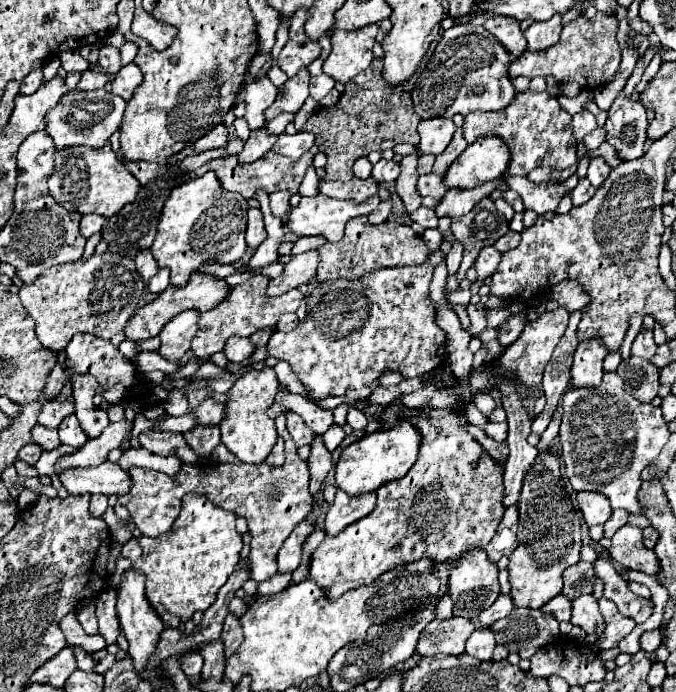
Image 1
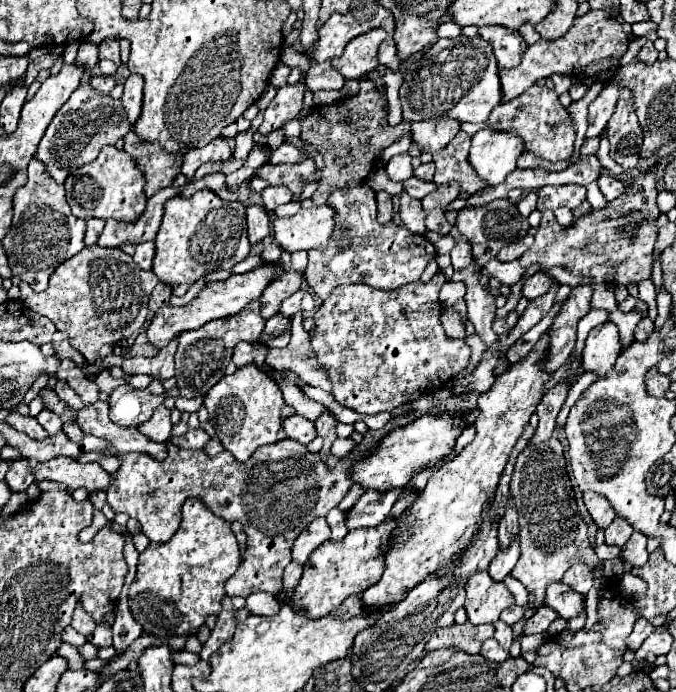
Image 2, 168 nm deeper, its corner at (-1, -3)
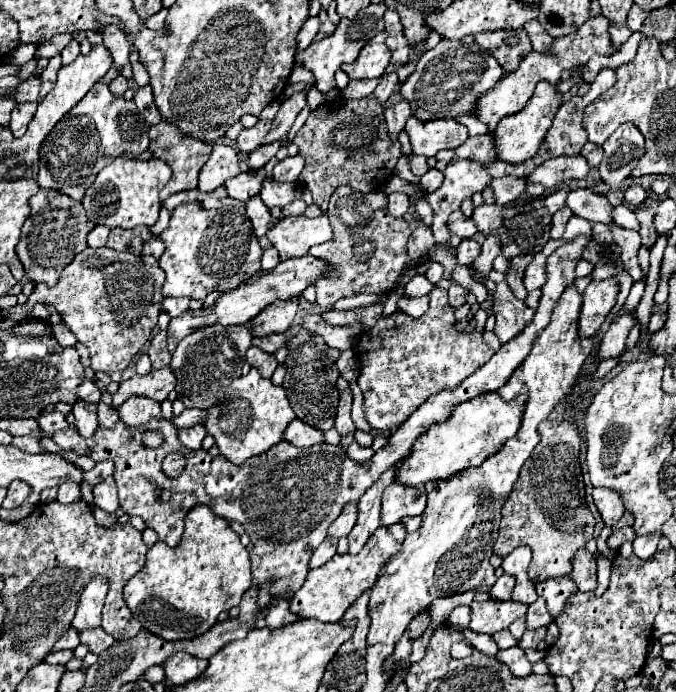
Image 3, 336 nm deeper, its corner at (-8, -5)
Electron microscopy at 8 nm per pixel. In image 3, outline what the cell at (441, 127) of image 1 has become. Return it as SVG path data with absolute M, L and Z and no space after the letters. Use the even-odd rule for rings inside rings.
M408 119L406 131L410 135L410 145L416 155L432 157L440 149L456 149L468 139L468 131L454 119L436 119L436 121L418 121Z

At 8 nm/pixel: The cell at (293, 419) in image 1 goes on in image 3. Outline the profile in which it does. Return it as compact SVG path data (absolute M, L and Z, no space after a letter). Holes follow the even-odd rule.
M294 419L284 431L284 439L298 447L310 447L310 445L322 443L322 433L318 429L312 429L312 425L300 419Z

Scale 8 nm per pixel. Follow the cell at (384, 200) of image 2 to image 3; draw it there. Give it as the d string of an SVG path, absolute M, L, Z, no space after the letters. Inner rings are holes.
M406 193L388 195L388 211L392 217L402 217L410 207L410 197Z

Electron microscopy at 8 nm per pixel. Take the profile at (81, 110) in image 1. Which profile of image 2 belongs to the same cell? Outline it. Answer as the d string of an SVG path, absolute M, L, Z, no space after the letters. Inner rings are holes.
M85 81L49 123L35 157L47 167L49 175L63 185L71 171L91 163L105 145L115 145L117 139L123 139L131 131L131 127L133 123L127 119L121 99L111 99L109 95L95 91L89 81Z

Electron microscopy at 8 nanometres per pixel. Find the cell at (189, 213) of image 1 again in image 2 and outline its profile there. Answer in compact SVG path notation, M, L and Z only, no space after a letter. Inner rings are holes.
M197 191L189 199L173 197L165 203L163 223L159 227L157 253L153 259L153 273L161 283L171 285L173 295L185 295L191 283L213 273L229 271L239 261L243 261L249 251L247 223L245 223L245 205L239 201L221 201L213 191Z

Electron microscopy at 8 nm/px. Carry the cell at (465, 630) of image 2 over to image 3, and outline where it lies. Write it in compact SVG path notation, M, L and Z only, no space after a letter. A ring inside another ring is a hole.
M502 629L500 633L494 633L492 639L496 641L498 649L508 649L508 647L514 647L514 645L516 645L516 639L510 635L508 629Z

